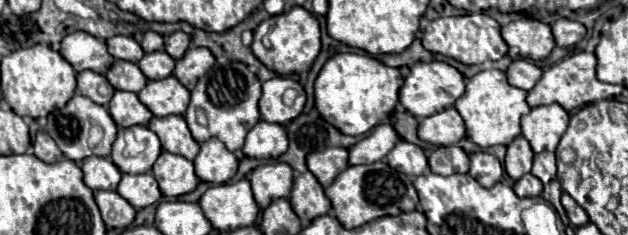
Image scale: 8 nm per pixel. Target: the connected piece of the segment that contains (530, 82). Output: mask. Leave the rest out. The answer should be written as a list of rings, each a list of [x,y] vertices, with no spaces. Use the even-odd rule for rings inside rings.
[[[514,60],[510,64],[510,68],[506,70],[506,76],[512,86],[522,88],[522,90],[530,90],[540,80],[542,70],[528,60]]]

